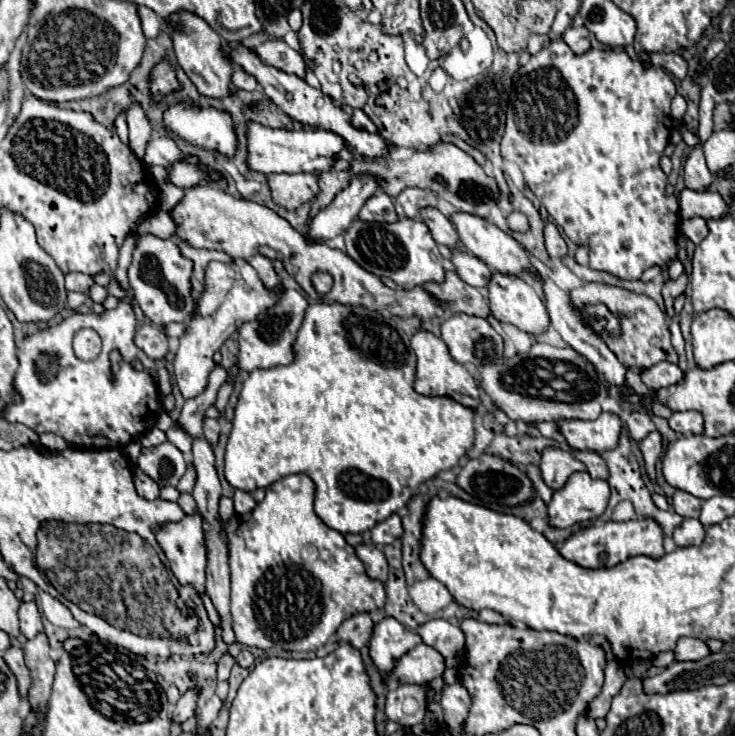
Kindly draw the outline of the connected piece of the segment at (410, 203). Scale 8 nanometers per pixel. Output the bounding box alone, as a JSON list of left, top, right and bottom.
[394,188,438,216]

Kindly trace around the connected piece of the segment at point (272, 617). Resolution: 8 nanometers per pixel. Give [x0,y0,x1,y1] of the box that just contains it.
[220,474,384,652]

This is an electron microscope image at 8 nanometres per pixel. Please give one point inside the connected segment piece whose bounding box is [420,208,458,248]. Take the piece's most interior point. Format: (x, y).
(443, 230)

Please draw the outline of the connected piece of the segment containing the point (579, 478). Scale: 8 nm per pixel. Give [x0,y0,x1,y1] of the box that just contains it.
[548,472,610,528]

